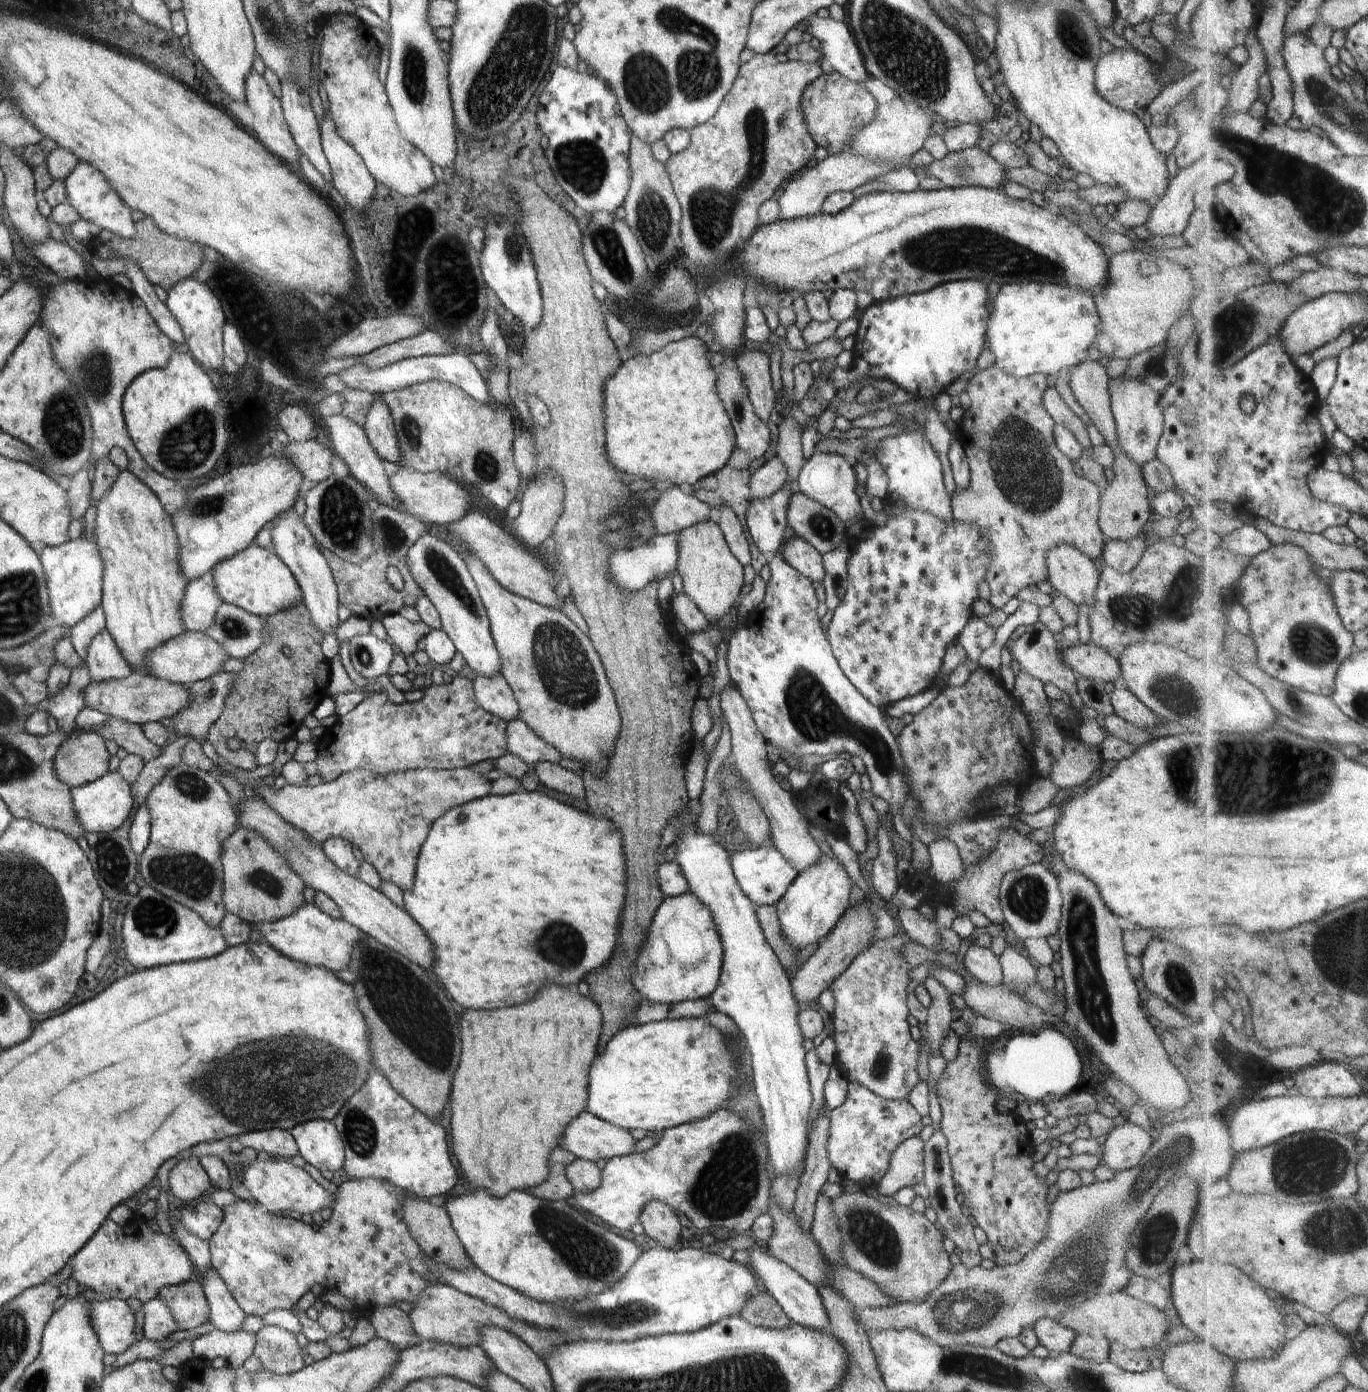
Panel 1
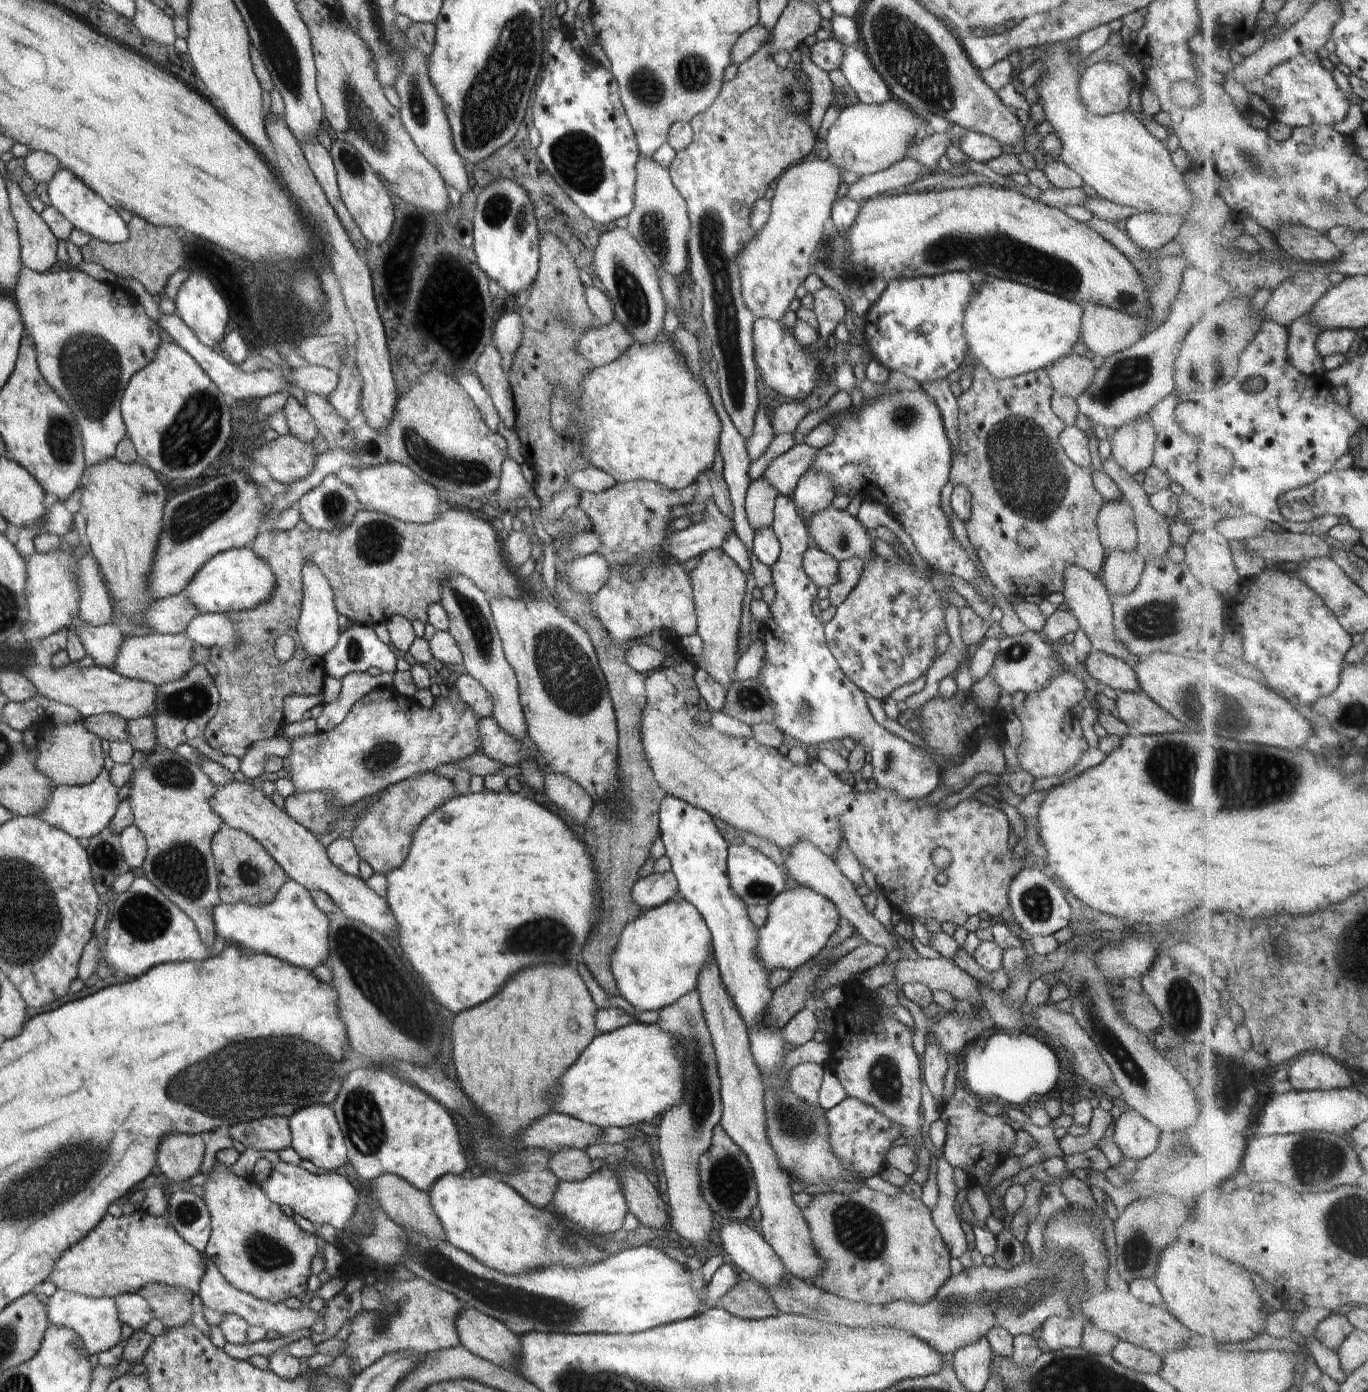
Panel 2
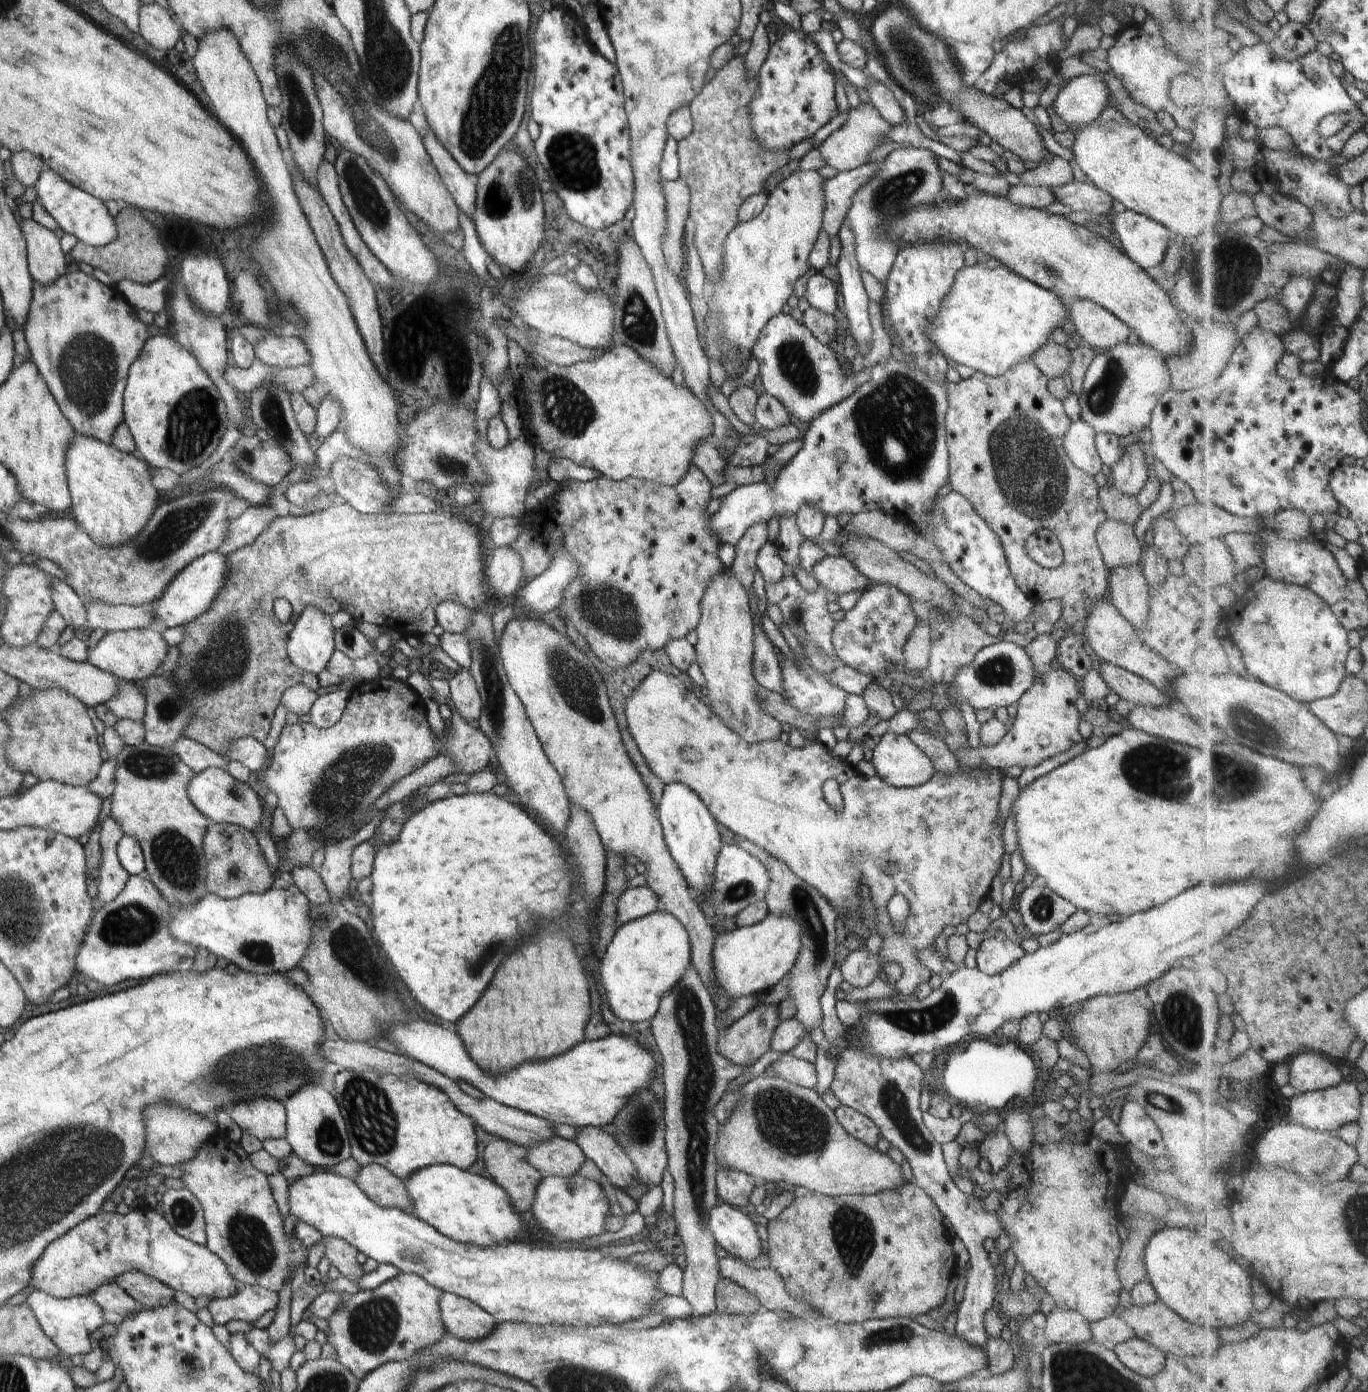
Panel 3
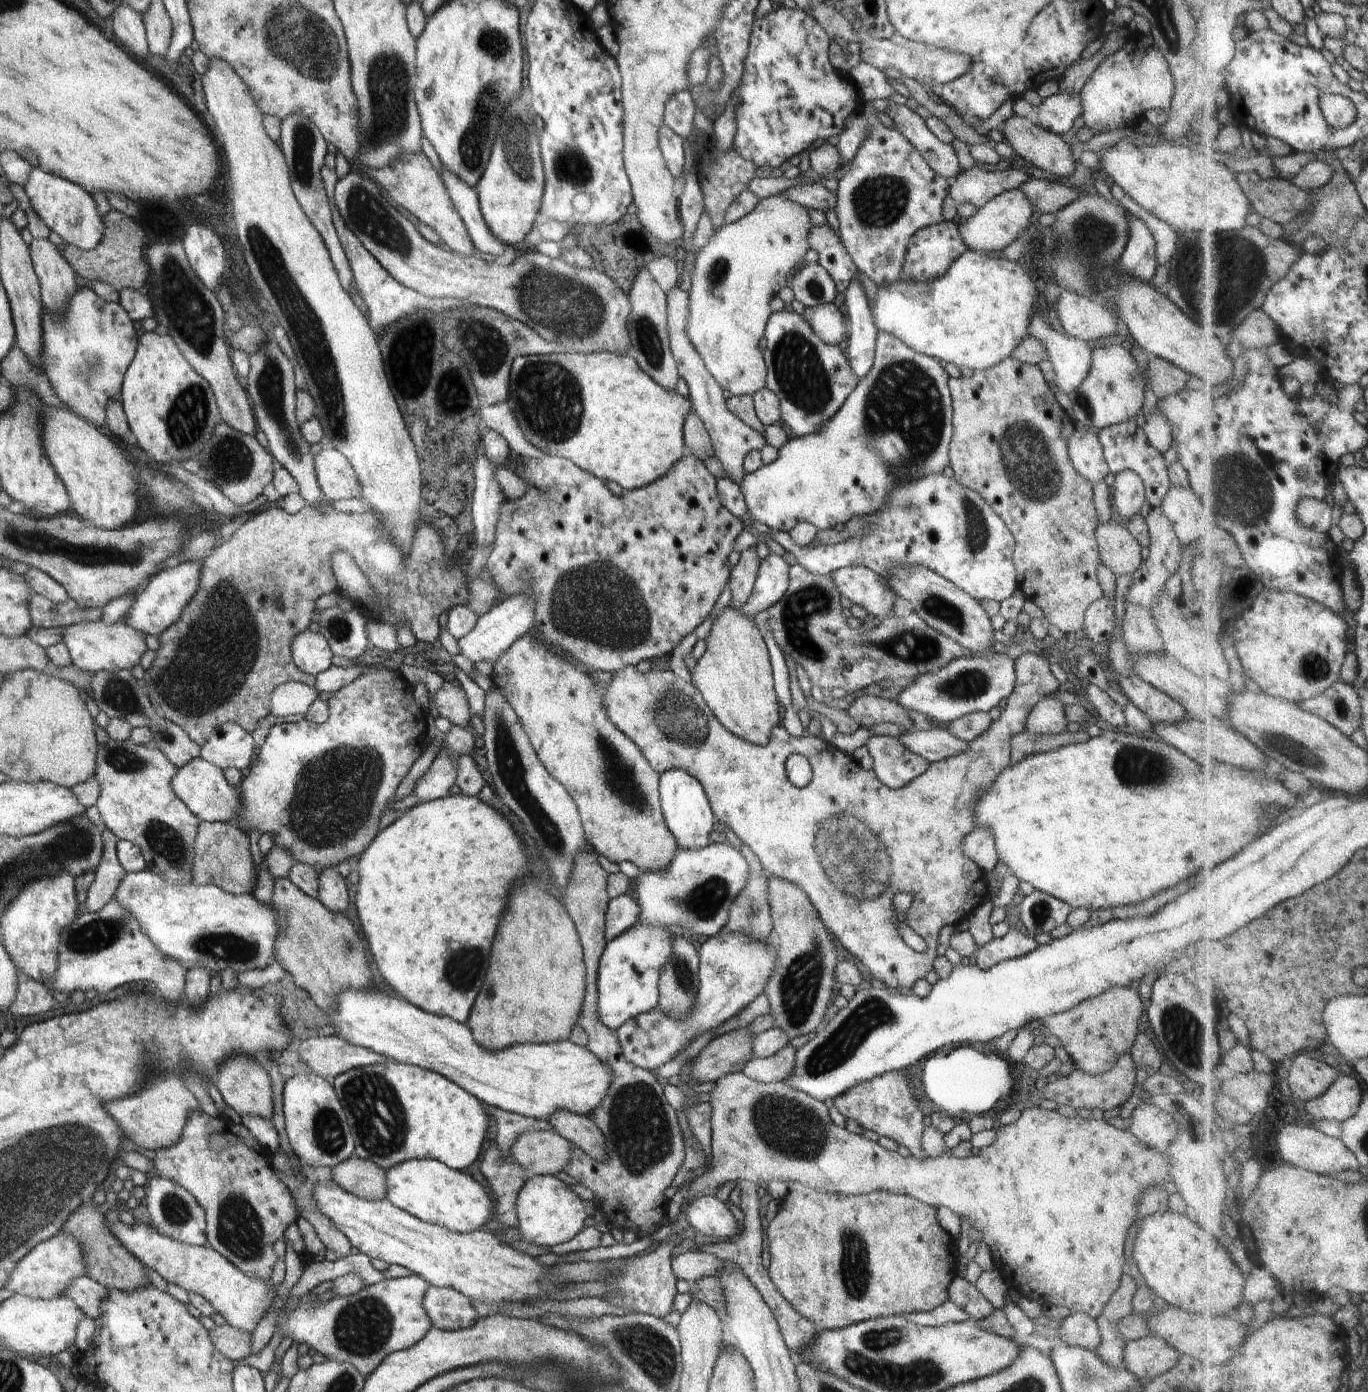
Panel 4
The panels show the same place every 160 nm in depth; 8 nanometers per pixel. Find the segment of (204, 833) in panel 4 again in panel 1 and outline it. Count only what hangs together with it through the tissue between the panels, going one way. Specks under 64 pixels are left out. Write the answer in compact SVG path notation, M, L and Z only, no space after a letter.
M238 826L223 840L220 854L223 864L223 903L228 913L236 914L250 925L256 925L282 920L305 904L305 882L292 870L288 861L256 831Z

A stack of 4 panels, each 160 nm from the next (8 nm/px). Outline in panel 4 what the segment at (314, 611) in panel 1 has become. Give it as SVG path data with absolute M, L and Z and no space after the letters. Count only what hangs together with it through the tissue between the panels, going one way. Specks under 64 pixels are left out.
M315 628L296 633L291 638L290 654L302 672L316 676L330 668L333 652L324 637Z

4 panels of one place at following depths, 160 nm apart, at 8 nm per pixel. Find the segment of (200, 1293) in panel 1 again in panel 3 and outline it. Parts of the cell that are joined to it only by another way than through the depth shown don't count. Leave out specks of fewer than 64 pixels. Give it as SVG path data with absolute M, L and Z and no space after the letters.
M128 1271L115 1279L114 1283L123 1288L124 1292L140 1303L144 1309L155 1309L176 1303L174 1289L144 1273Z

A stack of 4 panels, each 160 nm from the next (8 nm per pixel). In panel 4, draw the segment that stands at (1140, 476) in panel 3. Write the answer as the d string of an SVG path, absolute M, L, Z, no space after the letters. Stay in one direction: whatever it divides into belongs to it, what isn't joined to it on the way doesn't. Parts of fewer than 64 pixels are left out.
M1123 470L1115 476L1113 487L1112 506L1121 518L1129 519L1138 513L1147 493L1142 479L1135 472Z

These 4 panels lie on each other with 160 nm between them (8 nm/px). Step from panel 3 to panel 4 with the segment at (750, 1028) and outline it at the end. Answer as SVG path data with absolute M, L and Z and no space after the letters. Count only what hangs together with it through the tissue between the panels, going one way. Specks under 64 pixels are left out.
M747 1027L733 1029L722 1035L717 1035L698 1053L693 1062L693 1079L696 1082L717 1081L723 1076L740 1073L748 1061L753 1059L754 1034Z

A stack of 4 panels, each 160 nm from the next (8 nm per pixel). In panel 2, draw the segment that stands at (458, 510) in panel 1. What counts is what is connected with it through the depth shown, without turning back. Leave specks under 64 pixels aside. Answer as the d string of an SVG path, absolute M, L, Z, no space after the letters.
M386 463L375 467L362 466L359 469L358 478L362 487L357 489L350 486L350 488L365 510L376 511L403 520L405 523L420 524L431 523L441 515L439 505L443 498L440 497L439 490L414 474L408 466Z

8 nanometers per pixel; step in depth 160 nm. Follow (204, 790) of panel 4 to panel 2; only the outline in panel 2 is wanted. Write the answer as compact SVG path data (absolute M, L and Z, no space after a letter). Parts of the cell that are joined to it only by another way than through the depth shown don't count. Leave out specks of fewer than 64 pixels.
M232 782L223 787L216 787L211 807L228 826L255 838L290 879L309 891L321 890L328 894L346 918L361 922L386 938L397 936L399 926L385 899L370 889L366 881L359 876L349 875L334 866L318 836L288 816L284 809L276 806L276 803L255 788L251 782Z

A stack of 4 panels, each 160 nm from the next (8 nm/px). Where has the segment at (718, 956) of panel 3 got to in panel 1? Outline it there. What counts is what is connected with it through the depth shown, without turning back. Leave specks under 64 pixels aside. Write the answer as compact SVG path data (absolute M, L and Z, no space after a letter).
M825 854L820 855L812 866L798 873L784 896L775 904L782 932L789 943L800 950L830 934L840 917L848 910L852 883L842 863Z

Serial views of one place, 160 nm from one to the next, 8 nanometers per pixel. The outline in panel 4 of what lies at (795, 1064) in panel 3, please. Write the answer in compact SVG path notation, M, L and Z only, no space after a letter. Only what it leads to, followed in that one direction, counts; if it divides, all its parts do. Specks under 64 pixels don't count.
M786 1045L776 1054L766 1058L753 1058L741 1070L748 1078L761 1083L776 1083L787 1079L795 1067L796 1051Z

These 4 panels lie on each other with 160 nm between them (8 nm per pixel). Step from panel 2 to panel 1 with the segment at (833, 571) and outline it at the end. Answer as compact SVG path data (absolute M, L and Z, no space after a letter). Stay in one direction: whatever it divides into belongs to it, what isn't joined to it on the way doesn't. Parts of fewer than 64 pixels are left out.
M794 537L783 542L781 557L814 584L823 581L825 570L822 555L803 538Z

